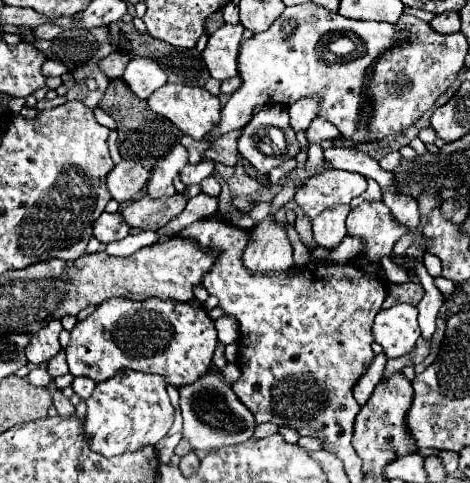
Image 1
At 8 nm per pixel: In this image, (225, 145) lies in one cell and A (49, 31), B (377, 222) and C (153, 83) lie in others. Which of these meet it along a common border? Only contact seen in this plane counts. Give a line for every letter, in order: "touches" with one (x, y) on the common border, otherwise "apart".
A: apart
B: apart
C: apart

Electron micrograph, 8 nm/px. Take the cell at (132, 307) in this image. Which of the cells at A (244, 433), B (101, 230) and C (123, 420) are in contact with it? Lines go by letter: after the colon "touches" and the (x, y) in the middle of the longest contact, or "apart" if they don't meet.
A: touches (196, 380)
B: apart
C: touches (136, 371)

